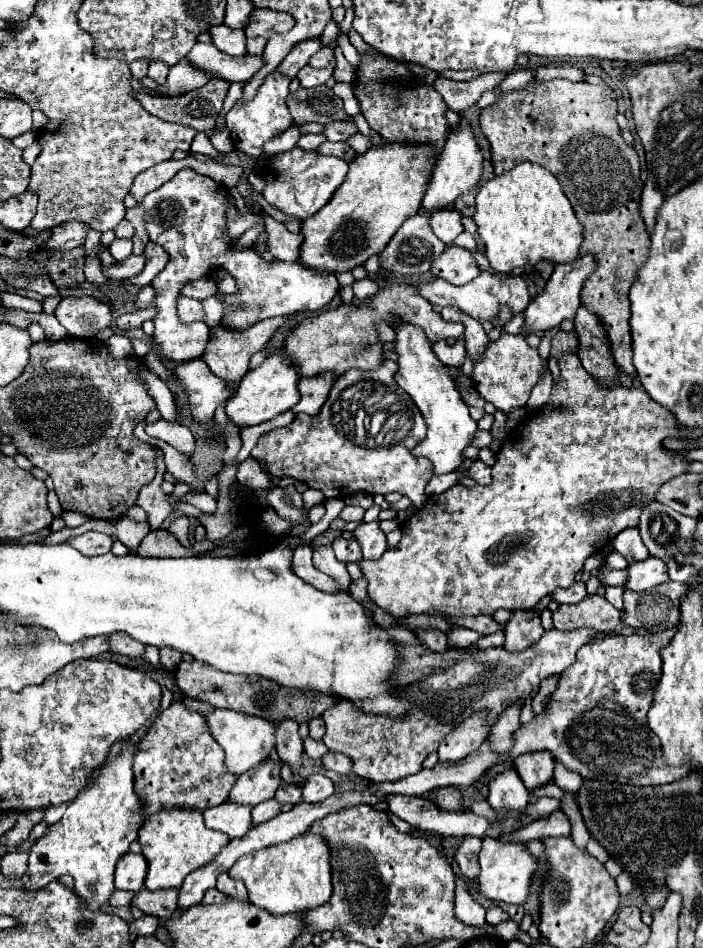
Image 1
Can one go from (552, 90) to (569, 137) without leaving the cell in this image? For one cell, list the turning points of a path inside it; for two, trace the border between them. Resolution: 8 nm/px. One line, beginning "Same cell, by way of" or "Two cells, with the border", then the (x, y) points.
Same cell, by way of (557, 115)

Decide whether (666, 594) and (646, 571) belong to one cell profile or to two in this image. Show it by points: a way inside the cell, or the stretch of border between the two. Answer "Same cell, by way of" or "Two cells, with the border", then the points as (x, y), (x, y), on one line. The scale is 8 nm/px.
Two cells, with the border (627, 589), (633, 590), (634, 592), (645, 592), (646, 590), (652, 590), (652, 588), (657, 588), (662, 584), (667, 584), (670, 581)

